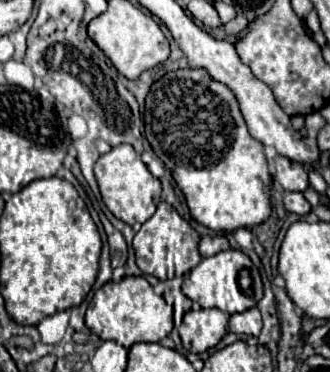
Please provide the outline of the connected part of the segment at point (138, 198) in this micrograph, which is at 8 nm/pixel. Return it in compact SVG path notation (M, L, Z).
M121 144L103 154L95 164L95 178L99 184L101 198L105 196L105 206L115 218L129 224L135 232L145 220L153 216L157 204L161 202L161 182L147 170L141 160L141 154L137 154L135 148L129 144Z

